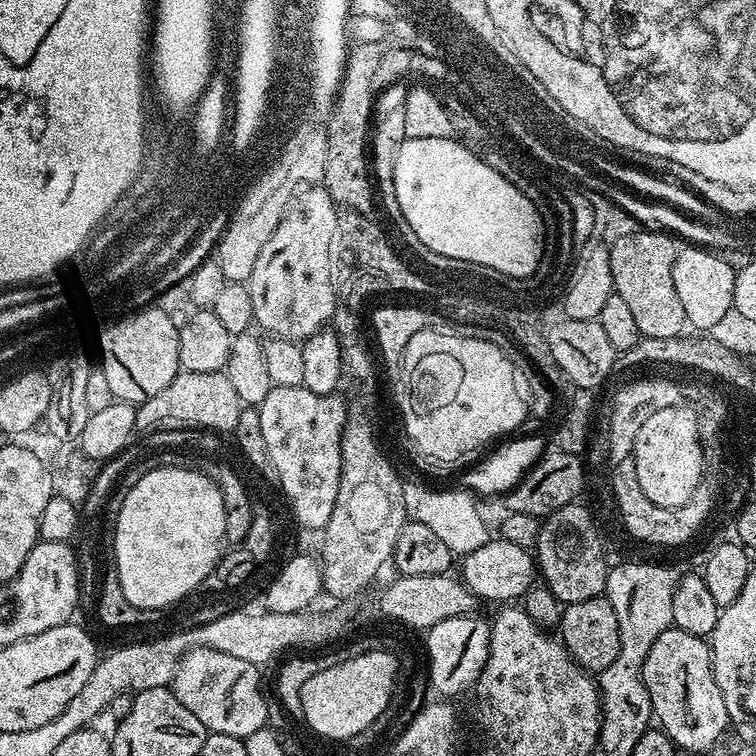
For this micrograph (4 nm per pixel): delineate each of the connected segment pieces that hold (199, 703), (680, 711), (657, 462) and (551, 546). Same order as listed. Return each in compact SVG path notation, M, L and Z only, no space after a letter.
M192 648L180 657L170 687L178 702L182 702L182 706L186 706L186 710L190 710L190 714L194 714L194 718L198 718L198 722L202 722L209 732L246 738L269 723L268 704L260 689L260 672L257 665L242 662L242 658L233 658L231 654L222 654L222 650Z
M675 626L658 634L646 654L642 678L650 694L655 723L681 753L708 754L728 732L730 721L726 702L722 702L722 690L718 690L718 682L714 682L712 649L705 637L686 634L686 630L678 630Z
M687 406L650 414L650 418L642 422L642 430L638 430L638 438L632 443L630 455L634 470L638 470L638 486L642 486L642 494L646 494L654 506L682 506L702 483L706 472L696 415Z
M573 502L543 517L540 533L534 545L534 559L543 583L558 598L561 605L586 602L586 598L604 595L608 568L602 562L605 545L596 533L592 512L580 502Z

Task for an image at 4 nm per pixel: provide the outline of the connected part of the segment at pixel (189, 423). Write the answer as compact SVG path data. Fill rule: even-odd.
M181 370L154 398L142 402L136 409L136 431L149 434L160 431L190 431L207 429L209 433L231 433L238 426L242 409L238 394L231 384L227 371L194 374Z

